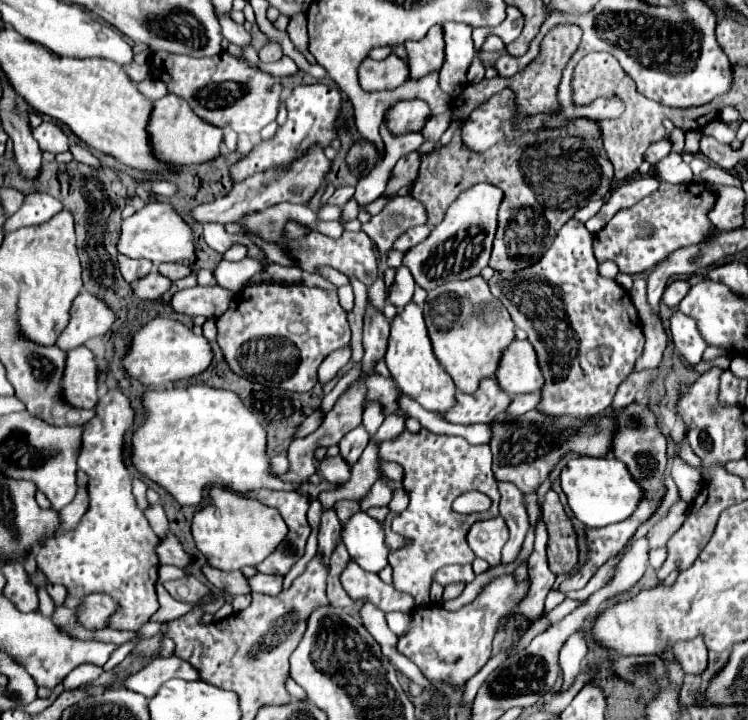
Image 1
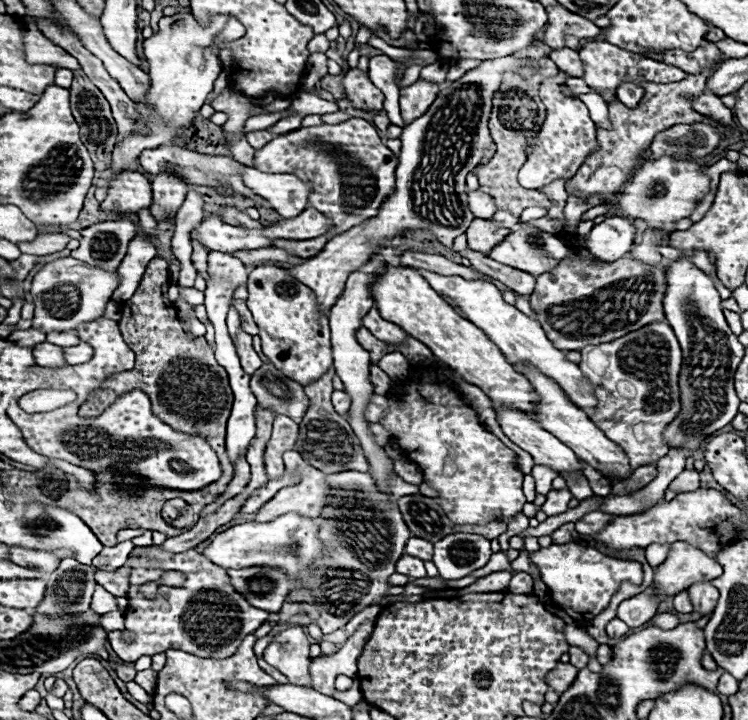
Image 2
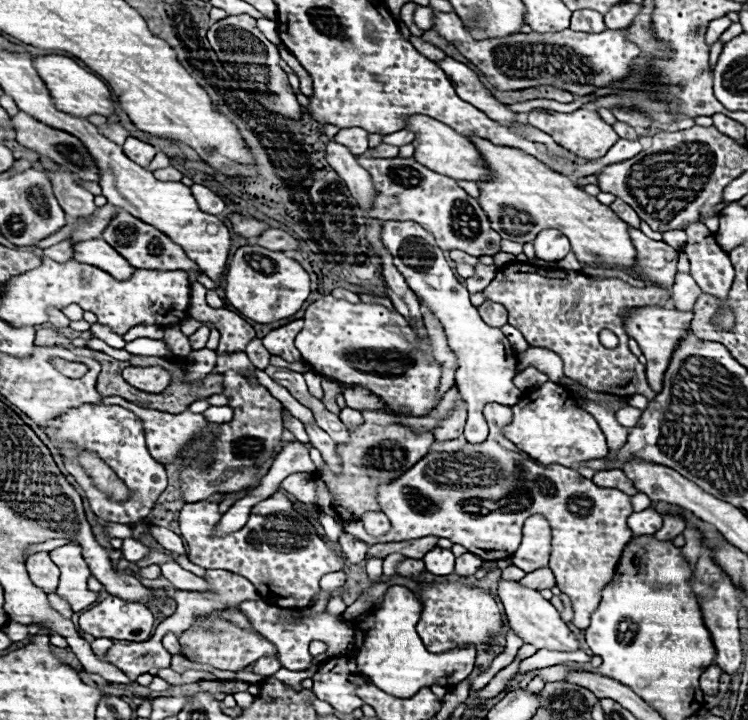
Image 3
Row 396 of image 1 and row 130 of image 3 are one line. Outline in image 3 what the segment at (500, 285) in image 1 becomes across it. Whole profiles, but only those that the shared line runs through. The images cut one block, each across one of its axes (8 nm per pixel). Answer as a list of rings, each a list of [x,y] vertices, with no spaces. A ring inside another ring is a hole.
[[[536,108],[532,112],[528,112],[528,124],[536,126],[538,130],[550,134],[554,138],[556,144],[560,144],[562,148],[594,160],[594,158],[602,158],[616,142],[618,142],[618,134],[612,130],[610,124],[606,124],[598,112],[594,110],[576,110],[572,114],[560,114],[560,112],[552,112],[552,110],[544,110],[544,108]]]

